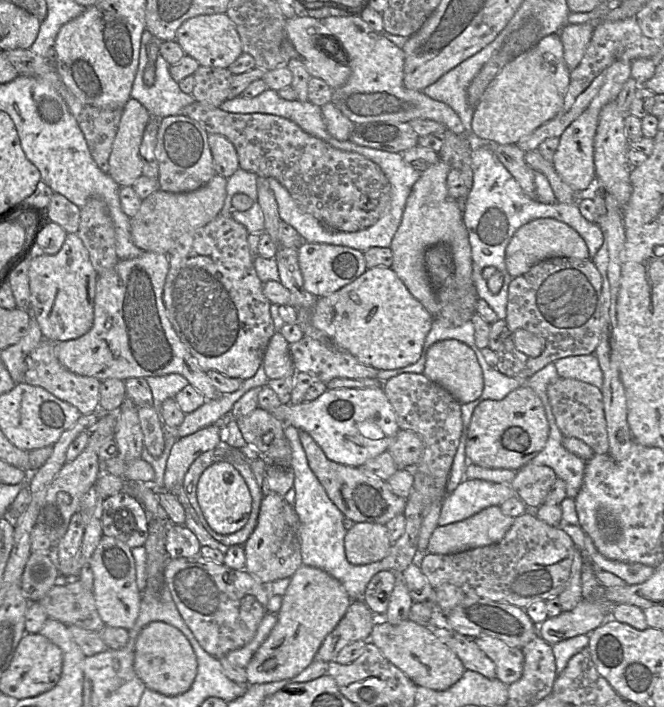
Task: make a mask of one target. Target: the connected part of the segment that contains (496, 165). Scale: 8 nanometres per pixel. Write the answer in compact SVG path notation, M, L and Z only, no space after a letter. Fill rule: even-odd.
M474 141L471 152L471 167L473 171L473 186L466 197L463 220L469 236L473 261L473 281L479 299L483 299L495 311L498 319L506 318L508 287L513 277L505 265L506 247L514 233L524 224L538 218L553 218L572 227L585 241L589 258L598 252L603 244L603 234L598 224L586 220L580 213L577 204L544 204L528 197L514 177L503 166L493 152L483 143ZM493 266L503 274L501 290L494 294L490 292L487 281L482 277L482 269Z

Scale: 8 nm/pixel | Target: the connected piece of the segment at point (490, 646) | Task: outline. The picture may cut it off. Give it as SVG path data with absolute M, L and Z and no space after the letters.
M490 636L478 637L474 641L495 664L496 678L510 685L521 677L524 664L522 649Z

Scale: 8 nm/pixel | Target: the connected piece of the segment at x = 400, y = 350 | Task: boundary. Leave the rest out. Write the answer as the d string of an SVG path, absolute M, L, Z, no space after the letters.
M378 266L366 269L356 280L339 290L318 297L311 321L315 328L327 334L340 349L350 353L359 362L377 370L393 370L418 361L433 318L391 267Z

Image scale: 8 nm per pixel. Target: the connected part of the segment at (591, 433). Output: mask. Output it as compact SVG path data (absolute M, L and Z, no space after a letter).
M558 377L547 386L547 395L556 424L564 436L582 440L595 454L608 453L609 442L601 389L577 379Z

